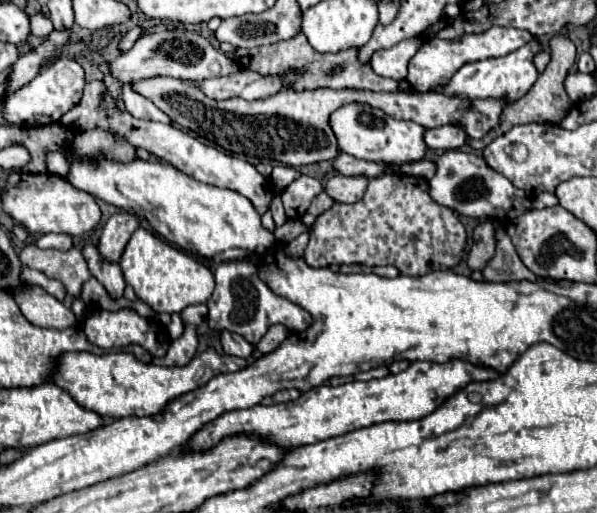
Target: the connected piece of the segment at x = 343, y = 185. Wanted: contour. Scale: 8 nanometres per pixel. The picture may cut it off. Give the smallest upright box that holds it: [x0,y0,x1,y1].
[325,175,369,203]

